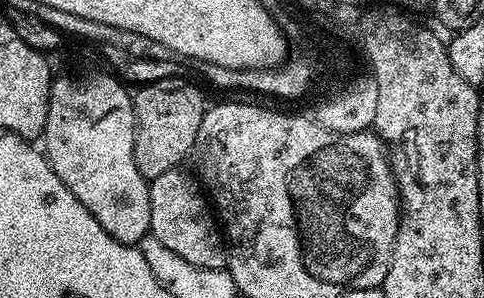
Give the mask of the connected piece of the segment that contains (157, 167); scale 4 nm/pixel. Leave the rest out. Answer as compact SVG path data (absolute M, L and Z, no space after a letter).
M176 84L141 85L132 99L132 107L136 110L134 160L138 172L149 180L177 169L183 163L180 161L191 155L198 128L202 128L206 109L203 92L196 86L172 85Z

